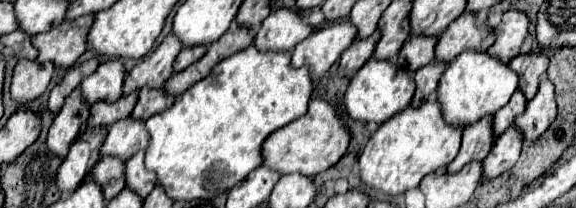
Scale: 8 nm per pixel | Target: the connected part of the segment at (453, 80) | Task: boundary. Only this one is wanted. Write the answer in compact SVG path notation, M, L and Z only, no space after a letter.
M463 52L447 66L445 74L441 76L437 100L441 104L441 114L445 122L449 122L449 126L465 128L501 110L515 90L517 90L517 74L509 70L507 64L501 64L487 52Z

